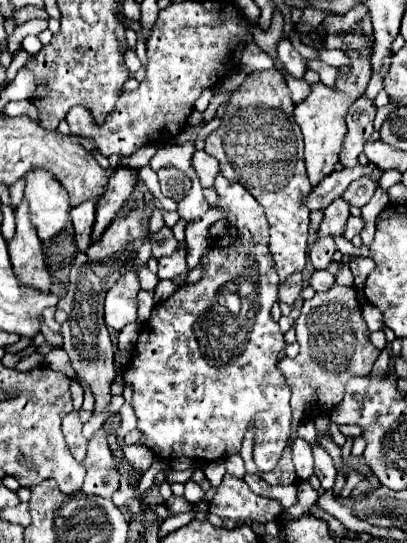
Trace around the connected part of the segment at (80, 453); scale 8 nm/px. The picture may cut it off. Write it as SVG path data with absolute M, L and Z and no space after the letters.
M72 411L62 421L62 431L66 437L66 443L70 447L70 453L76 461L82 461L86 455L86 439L82 435L82 423L78 417L78 411Z

